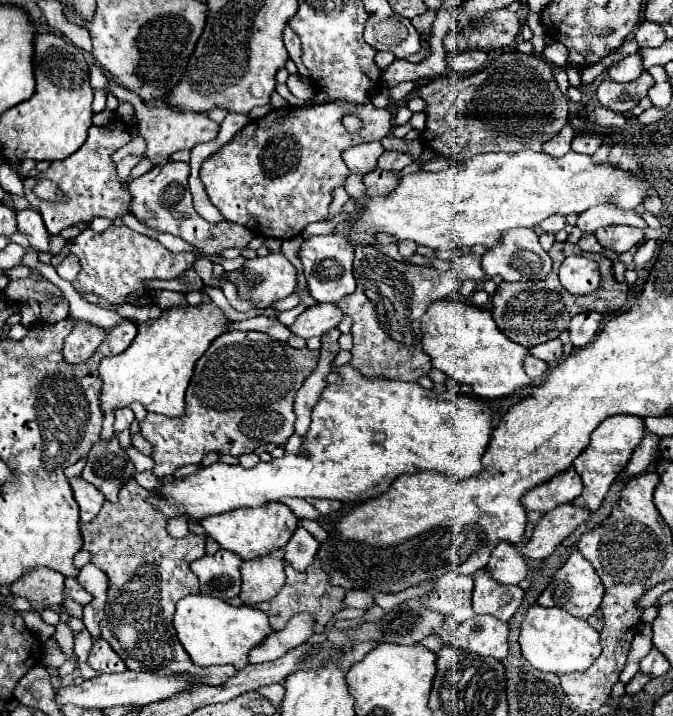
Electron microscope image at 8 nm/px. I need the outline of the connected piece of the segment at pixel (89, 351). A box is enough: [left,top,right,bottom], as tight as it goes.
[64,320,104,364]

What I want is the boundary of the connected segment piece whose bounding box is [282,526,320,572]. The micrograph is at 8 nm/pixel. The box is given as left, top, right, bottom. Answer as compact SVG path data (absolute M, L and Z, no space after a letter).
M298 526L298 530L290 538L290 542L282 548L284 550L284 562L288 566L304 572L312 564L318 546L320 544L314 540L314 536L308 530L304 530L302 526Z

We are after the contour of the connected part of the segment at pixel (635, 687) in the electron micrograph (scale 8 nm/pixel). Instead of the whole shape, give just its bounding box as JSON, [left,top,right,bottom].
[626,672,650,694]

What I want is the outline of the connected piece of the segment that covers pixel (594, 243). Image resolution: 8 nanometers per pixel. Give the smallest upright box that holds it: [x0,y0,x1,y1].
[578,234,602,252]

